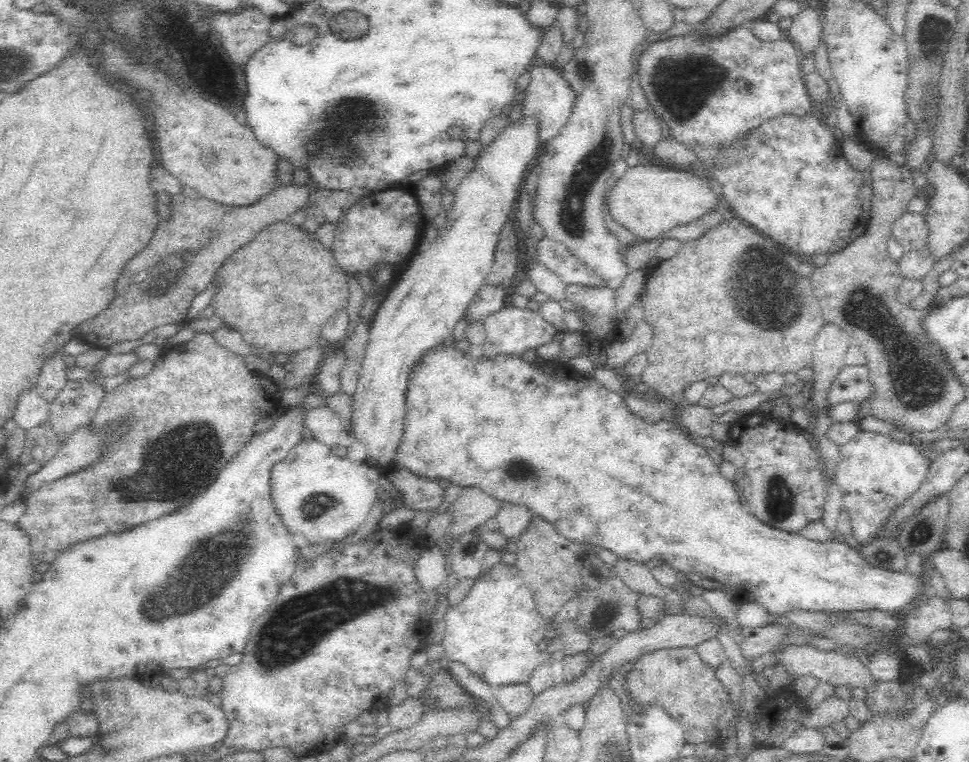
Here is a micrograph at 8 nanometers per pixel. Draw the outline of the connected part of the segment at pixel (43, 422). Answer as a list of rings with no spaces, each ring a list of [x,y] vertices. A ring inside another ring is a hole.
[[[36,390],[21,396],[13,418],[18,429],[28,435],[30,429],[44,428],[49,422],[49,403],[38,396]]]

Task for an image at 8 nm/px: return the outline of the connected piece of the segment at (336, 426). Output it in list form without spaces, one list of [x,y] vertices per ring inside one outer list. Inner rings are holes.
[[[324,406],[304,410],[303,426],[310,430],[311,438],[330,448],[347,448],[352,443],[343,422],[342,417]]]

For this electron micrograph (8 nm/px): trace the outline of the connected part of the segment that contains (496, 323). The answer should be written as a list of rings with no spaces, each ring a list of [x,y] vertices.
[[[511,303],[496,312],[490,312],[488,316],[484,316],[481,320],[483,321],[485,340],[479,346],[478,351],[484,356],[508,352],[510,354],[521,354],[529,348],[537,348],[542,344],[554,341],[554,336],[560,334],[557,326],[546,320],[539,310],[531,310],[527,307],[518,308]]]

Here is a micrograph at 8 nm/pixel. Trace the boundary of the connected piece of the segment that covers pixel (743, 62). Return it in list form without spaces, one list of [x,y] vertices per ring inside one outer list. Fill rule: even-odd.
[[[742,26],[705,46],[692,45],[690,35],[648,45],[640,55],[635,72],[650,106],[653,106],[662,122],[664,132],[671,133],[696,149],[706,147],[702,142],[704,138],[712,144],[718,144],[718,140],[730,140],[730,136],[738,136],[738,132],[746,132],[748,128],[754,128],[754,124],[760,124],[762,120],[768,120],[780,112],[806,113],[815,109],[803,77],[802,58],[797,40],[786,36],[782,40],[763,41]]]

